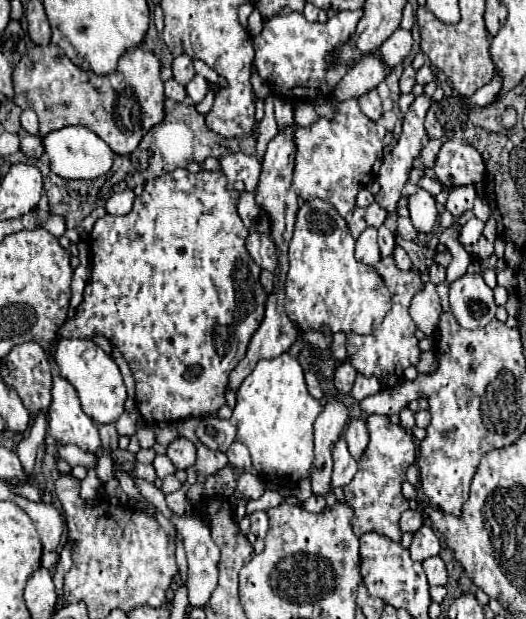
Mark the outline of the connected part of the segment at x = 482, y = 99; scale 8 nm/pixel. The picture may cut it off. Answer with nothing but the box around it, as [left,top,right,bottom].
[471,73,503,107]

